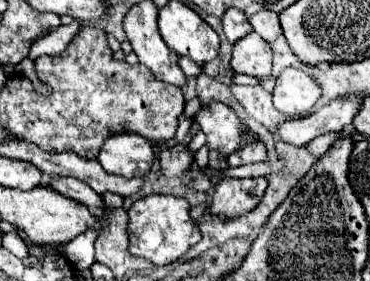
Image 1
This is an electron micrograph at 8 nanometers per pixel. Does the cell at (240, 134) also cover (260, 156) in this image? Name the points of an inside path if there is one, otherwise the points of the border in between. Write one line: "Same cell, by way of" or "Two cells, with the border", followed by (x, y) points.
Two cells, with the border (227, 157), (234, 155), (236, 152), (242, 151), (242, 148), (245, 148), (246, 146), (248, 146), (248, 144), (261, 141)

